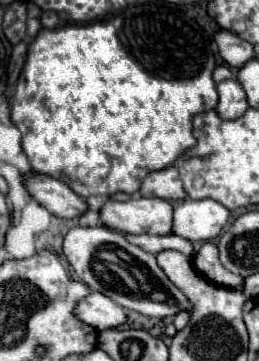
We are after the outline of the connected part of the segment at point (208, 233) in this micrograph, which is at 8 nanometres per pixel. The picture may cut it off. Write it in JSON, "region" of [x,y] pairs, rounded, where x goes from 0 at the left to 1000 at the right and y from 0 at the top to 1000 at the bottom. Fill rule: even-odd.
{"region":[[[707,554],[676,576],[668,604],[668,648],[707,654],[737,670],[799,670],[853,648],[869,620],[884,615],[892,587],[838,554]]]}

